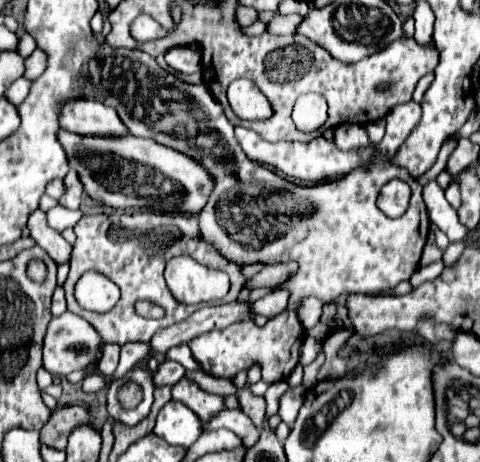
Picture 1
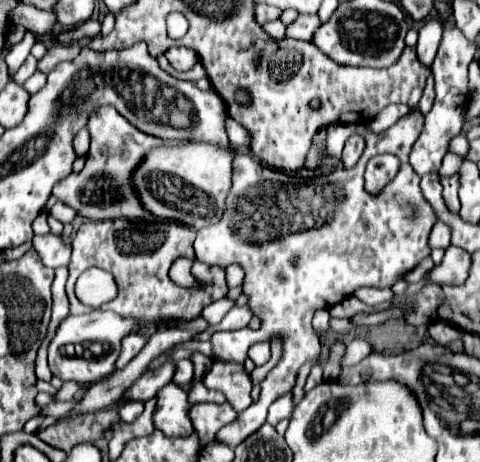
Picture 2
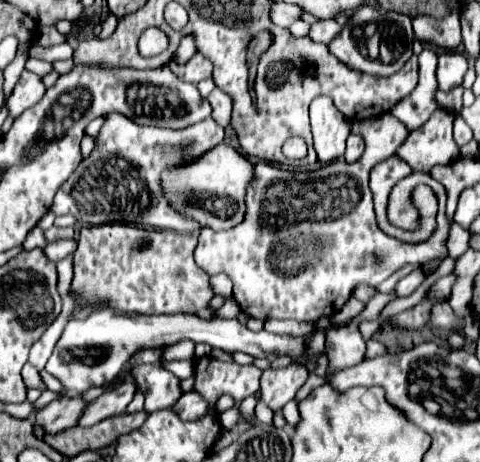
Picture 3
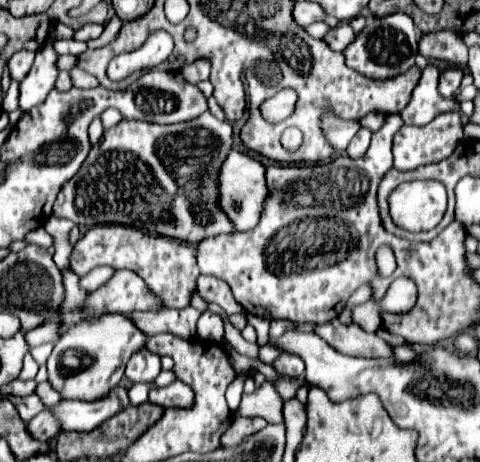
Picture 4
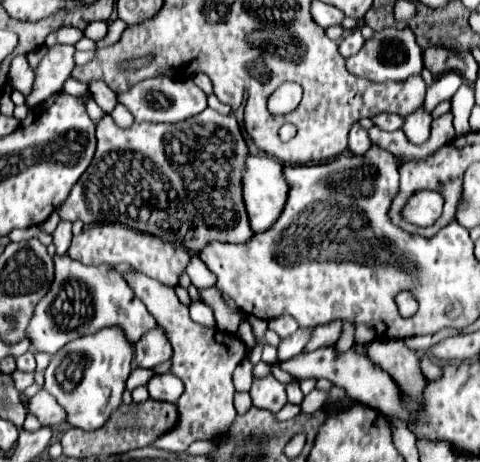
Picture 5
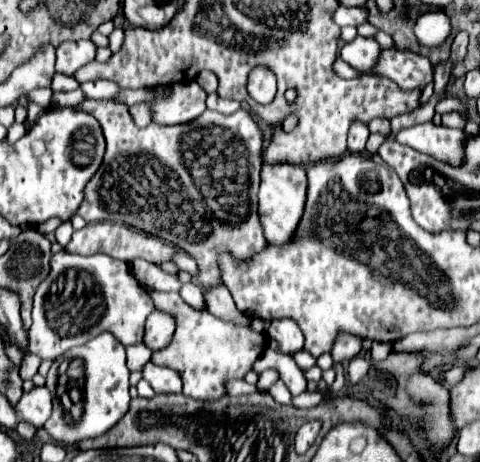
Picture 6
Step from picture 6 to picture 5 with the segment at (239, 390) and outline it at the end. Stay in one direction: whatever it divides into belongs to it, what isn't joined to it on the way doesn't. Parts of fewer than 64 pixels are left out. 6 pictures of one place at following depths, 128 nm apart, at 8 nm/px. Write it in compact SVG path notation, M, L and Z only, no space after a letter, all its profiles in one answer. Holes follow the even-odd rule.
M242 392L242 394L236 394L234 396L234 408L236 408L236 412L240 416L246 414L250 410L250 406L252 406L252 400L250 400L250 394L248 392Z

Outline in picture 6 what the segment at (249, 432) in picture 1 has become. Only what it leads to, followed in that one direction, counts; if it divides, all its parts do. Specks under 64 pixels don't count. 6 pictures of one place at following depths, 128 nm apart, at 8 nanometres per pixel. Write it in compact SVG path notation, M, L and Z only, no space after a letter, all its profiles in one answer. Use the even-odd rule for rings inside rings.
M146 364L144 370L144 380L152 386L156 394L180 394L182 392L182 380L180 374L172 368L156 366L156 364Z

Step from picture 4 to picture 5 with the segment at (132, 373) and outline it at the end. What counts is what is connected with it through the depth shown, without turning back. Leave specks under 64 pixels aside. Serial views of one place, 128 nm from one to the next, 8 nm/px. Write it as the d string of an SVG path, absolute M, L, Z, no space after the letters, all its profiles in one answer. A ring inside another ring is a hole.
M158 326L150 332L146 332L136 344L134 344L134 364L138 368L154 368L156 364L162 364L164 360L170 360L172 348L164 336L164 330Z

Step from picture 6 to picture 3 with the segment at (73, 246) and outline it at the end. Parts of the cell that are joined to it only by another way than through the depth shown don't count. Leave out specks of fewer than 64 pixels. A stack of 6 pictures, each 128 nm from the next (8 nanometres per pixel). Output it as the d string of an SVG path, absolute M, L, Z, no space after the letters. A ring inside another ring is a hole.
M100 224L84 226L78 236L78 248L74 252L74 280L72 290L82 304L96 308L112 308L120 312L138 314L196 314L206 308L214 298L210 276L196 266L192 252L196 238L190 234L176 234L170 230L144 230L128 224Z

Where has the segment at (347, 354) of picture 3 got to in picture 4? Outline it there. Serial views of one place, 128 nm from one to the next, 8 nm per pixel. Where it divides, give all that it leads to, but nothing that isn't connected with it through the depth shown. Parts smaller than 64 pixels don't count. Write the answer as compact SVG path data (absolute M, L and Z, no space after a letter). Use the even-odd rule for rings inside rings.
M330 320L328 324L316 326L314 330L322 340L332 344L332 348L338 348L338 352L344 352L348 356L362 356L362 358L386 358L392 356L390 346L380 340L376 334L364 332L356 324L340 324L338 320Z

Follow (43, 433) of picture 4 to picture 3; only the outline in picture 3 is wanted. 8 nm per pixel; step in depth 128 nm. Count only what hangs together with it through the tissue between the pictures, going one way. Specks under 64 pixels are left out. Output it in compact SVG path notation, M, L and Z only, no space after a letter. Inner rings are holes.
M82 396L54 400L36 414L36 422L44 426L46 432L60 432L64 428L74 426L80 420L80 412L84 412L84 404L88 402Z

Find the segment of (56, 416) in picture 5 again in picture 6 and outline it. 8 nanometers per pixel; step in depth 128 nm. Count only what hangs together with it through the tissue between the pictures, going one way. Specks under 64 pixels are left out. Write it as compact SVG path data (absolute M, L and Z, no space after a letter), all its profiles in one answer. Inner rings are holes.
M36 386L20 398L14 410L20 414L22 420L34 424L36 428L42 428L44 422L52 416L52 396L46 386L40 386L40 388Z

